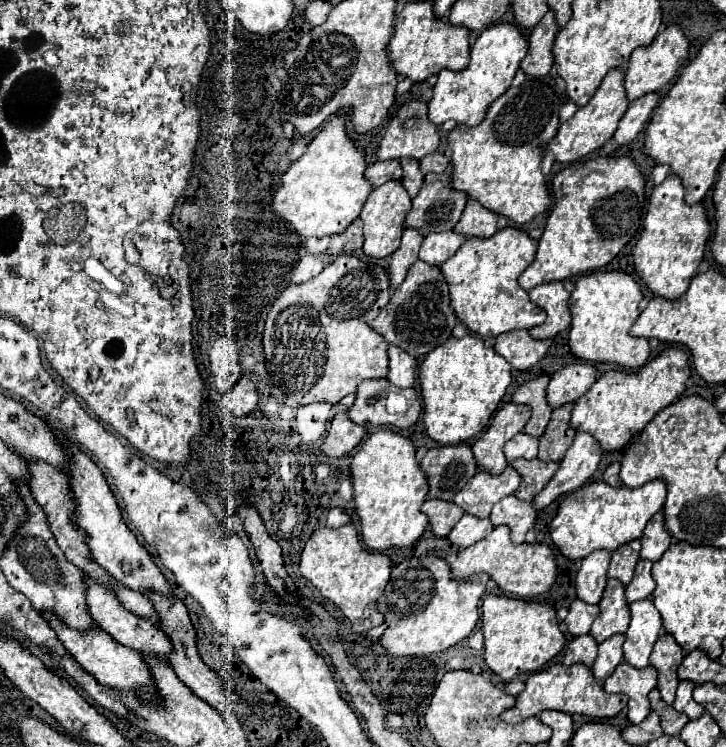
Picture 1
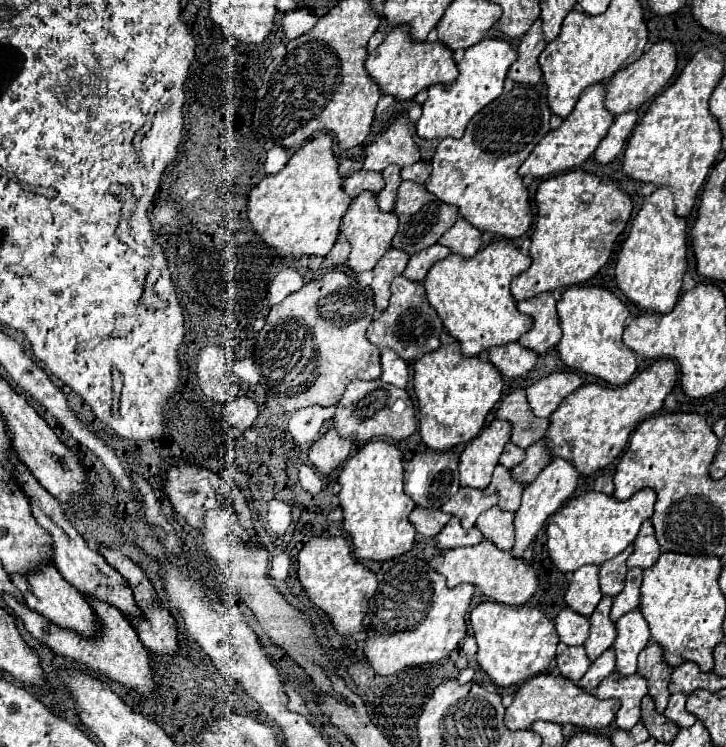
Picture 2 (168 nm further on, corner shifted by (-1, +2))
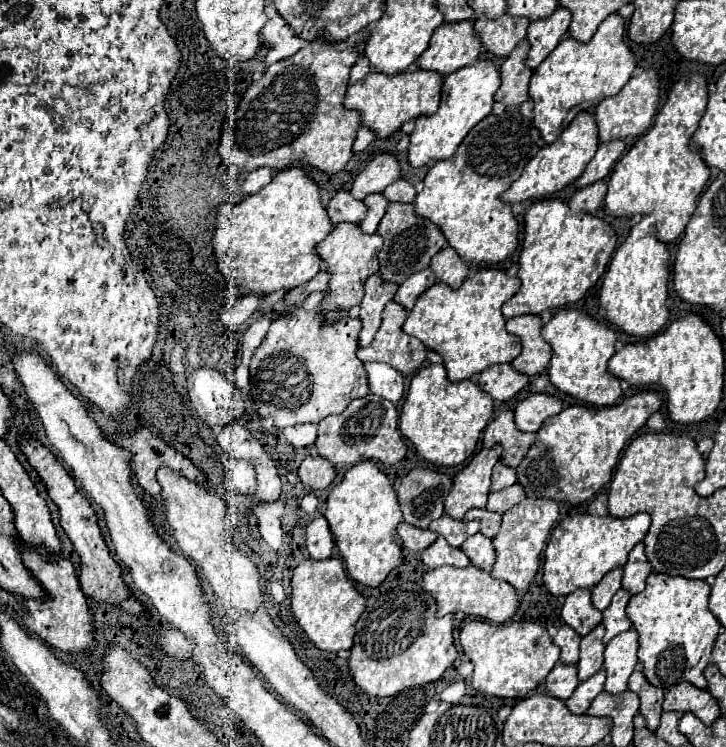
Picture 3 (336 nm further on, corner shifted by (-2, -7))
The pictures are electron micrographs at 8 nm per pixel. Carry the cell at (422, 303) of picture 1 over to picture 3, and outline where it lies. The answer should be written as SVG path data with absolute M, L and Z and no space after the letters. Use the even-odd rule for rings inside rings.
M390 300L390 302L386 304L386 308L384 308L380 330L376 332L376 336L374 336L374 340L372 340L370 346L358 350L358 358L360 358L362 362L386 362L386 364L390 364L392 368L396 368L396 370L402 372L402 374L412 374L412 372L416 372L416 370L426 362L428 348L426 348L418 338L408 336L408 334L402 330L402 324L406 322L406 318L408 318L408 310L406 310L402 304Z

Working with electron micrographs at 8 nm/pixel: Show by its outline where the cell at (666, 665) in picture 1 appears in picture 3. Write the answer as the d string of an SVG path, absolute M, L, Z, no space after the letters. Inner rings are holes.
M634 670L628 682L628 688L640 696L640 712L644 712L646 724L650 730L656 730L660 726L662 716L662 702L664 702L664 690L652 686L642 670Z

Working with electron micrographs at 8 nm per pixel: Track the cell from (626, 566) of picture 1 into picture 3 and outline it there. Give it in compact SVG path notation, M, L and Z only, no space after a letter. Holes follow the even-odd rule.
M622 566L610 570L608 574L604 574L604 578L594 586L592 590L592 604L598 610L606 610L614 598L614 594L620 590L622 584Z

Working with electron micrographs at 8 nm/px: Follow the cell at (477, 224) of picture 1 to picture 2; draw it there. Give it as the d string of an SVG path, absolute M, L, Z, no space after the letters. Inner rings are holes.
M459 219L445 235L441 235L439 245L447 245L455 255L473 257L481 247L481 233L467 221Z

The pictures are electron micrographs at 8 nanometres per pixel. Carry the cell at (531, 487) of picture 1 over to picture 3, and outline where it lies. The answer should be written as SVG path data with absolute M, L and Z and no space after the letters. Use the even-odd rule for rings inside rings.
M472 508L464 516L464 520L474 520L474 518L482 520L482 528L480 528L482 534L488 534L490 538L494 538L494 534L500 532L500 524L502 524L500 512L490 512L488 508Z

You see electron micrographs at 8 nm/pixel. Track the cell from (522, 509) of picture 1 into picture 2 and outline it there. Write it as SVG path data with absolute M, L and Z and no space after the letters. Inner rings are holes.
M491 507L489 511L481 513L475 521L475 527L481 531L483 539L491 541L503 551L511 551L515 533L513 533L513 513L503 513L497 507Z

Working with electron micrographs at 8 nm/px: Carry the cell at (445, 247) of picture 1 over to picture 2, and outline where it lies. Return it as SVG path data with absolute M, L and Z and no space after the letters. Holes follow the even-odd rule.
M435 243L435 245L431 245L431 247L415 253L415 255L409 259L409 263L407 263L405 271L403 271L403 277L407 277L409 281L419 281L419 283L421 283L421 281L425 279L427 271L429 271L437 261L445 259L447 255L449 255L449 249L443 247L443 245L439 245L439 243Z

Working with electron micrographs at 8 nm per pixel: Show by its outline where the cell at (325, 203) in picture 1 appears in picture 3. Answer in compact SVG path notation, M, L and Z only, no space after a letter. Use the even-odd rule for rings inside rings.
M294 166L278 172L260 192L234 206L224 206L212 246L230 286L240 288L242 294L272 294L300 286L318 274L322 258L316 254L316 246L332 228L334 224L322 206L320 186L304 168Z

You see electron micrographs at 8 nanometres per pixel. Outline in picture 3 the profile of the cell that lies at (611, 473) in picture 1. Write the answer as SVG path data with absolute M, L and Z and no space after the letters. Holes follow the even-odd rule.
M606 492L596 494L596 498L588 504L588 512L596 514L596 516L606 516L608 514L608 496L606 496Z

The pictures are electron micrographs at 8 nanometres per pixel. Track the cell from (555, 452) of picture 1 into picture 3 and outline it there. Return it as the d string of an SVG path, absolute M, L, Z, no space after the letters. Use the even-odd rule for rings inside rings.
M518 482L510 488L504 488L504 490L498 490L498 492L492 492L488 496L488 510L496 510L496 512L508 512L514 504L522 502L526 498L526 490L524 486L520 486Z

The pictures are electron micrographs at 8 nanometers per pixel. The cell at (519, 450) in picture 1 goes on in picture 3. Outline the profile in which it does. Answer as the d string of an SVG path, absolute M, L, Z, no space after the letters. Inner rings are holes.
M496 462L494 474L492 474L492 486L490 486L490 492L508 488L508 486L512 486L514 482L516 482L516 470L514 470L512 466L506 466L504 462Z

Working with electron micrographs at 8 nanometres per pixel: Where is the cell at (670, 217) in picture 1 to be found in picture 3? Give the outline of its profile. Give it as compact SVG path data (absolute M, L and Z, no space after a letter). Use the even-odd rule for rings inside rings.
M644 216L638 224L632 226L628 238L616 250L600 288L600 304L606 308L606 318L632 336L652 336L662 330L670 318L666 306L670 250L666 242L658 240L652 218L654 216Z

